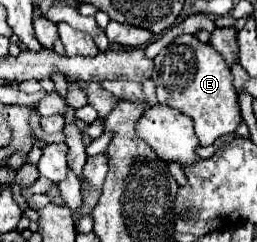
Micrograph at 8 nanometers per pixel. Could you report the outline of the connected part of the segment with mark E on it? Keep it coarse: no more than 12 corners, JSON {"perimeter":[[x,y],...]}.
{"perimeter":[[193,34],[153,60],[157,100],[201,146],[241,114],[223,56]]}

